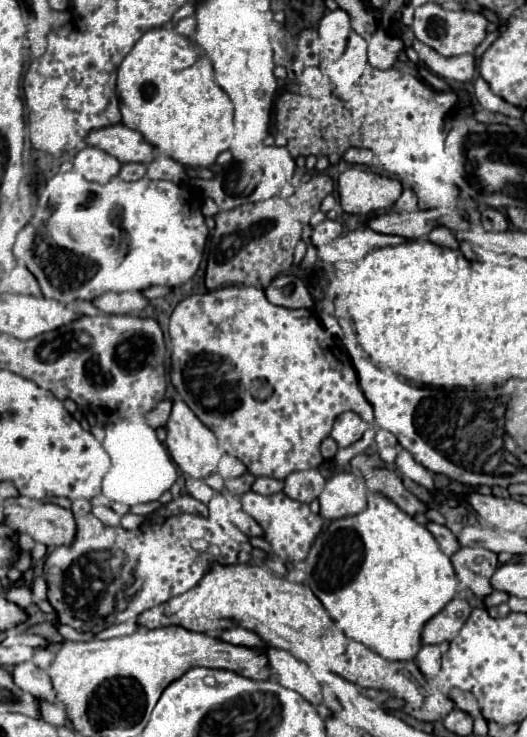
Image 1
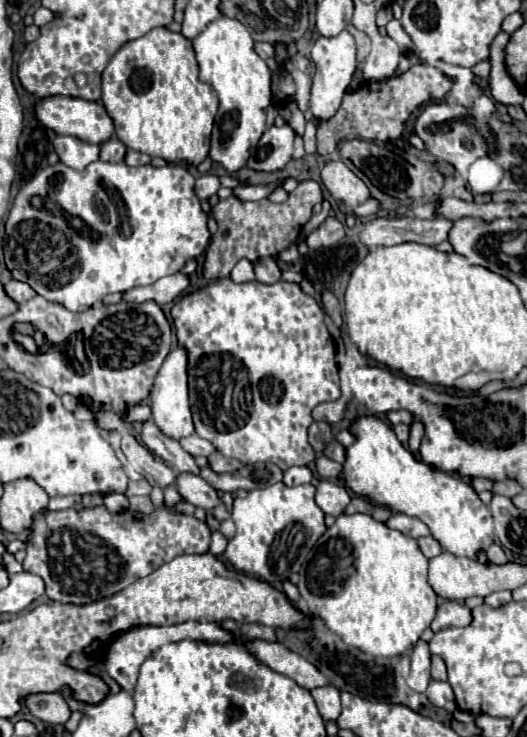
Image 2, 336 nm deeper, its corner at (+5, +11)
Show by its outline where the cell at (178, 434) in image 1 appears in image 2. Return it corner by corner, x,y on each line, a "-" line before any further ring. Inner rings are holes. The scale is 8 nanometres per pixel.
176,347
168,353
164,359
156,379
154,379
154,389
150,393
150,409
152,409
152,419
160,427
160,431
172,439
188,437
194,433
192,425
192,415
190,415
190,405
188,405
188,351
184,347

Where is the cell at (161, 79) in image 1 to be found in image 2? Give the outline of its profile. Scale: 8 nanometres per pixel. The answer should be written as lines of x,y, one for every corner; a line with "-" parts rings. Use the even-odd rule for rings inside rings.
166,27
152,29
140,39
122,45
102,73
102,103
114,121
114,135
128,147
150,157
162,157
168,163
200,165
208,155
210,131
218,111
216,91
198,79
198,63
192,41

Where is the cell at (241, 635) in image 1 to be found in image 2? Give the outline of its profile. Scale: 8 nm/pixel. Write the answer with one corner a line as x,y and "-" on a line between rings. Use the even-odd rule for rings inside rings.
326,685
312,691
312,697
318,705
318,711
324,721
336,721
340,715
340,691
334,685

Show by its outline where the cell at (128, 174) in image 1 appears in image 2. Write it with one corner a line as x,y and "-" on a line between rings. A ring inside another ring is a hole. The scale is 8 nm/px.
114,137
100,145
100,161
120,163
120,161
124,161
124,155
126,155
126,147

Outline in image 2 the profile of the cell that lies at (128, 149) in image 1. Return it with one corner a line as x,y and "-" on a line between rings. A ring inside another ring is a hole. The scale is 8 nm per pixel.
54,95
54,97
38,99
36,105
34,105
34,113
36,113
36,119
44,127
56,131
58,135
80,137
82,141
88,141
88,143
100,145
100,143
108,141
108,137
112,137
112,133
114,133
112,119
108,117
104,105
98,103
98,101
86,101
86,99
74,99
74,97

